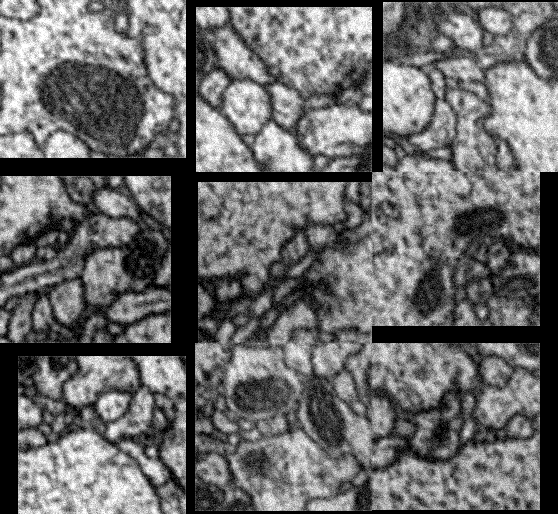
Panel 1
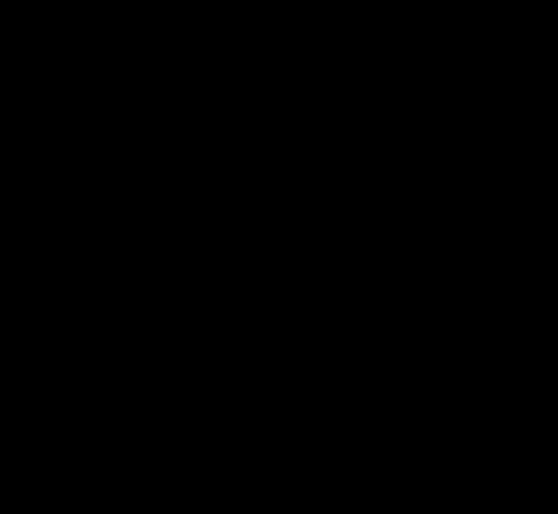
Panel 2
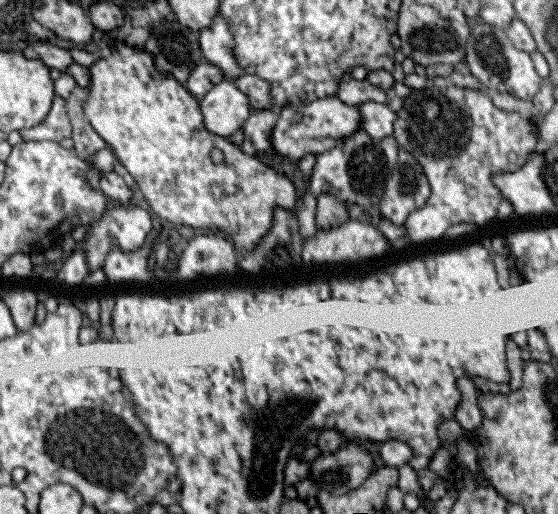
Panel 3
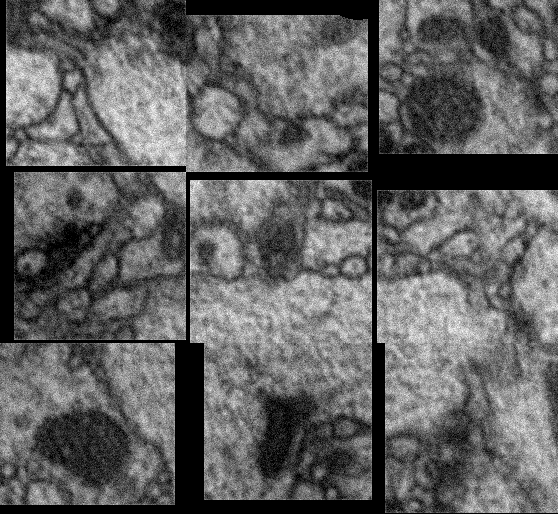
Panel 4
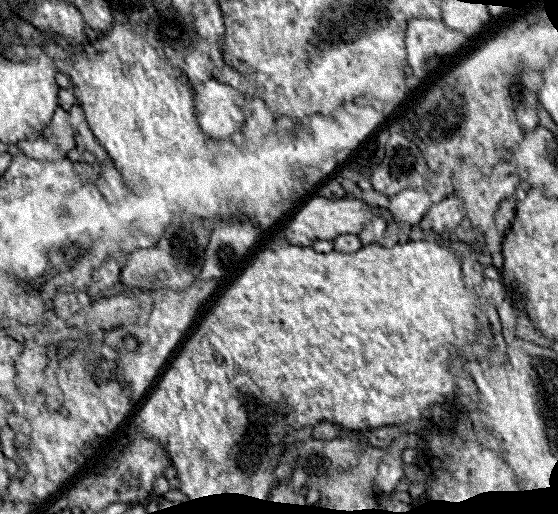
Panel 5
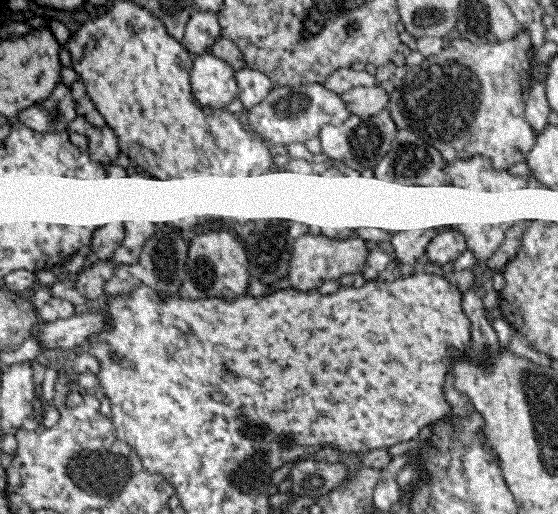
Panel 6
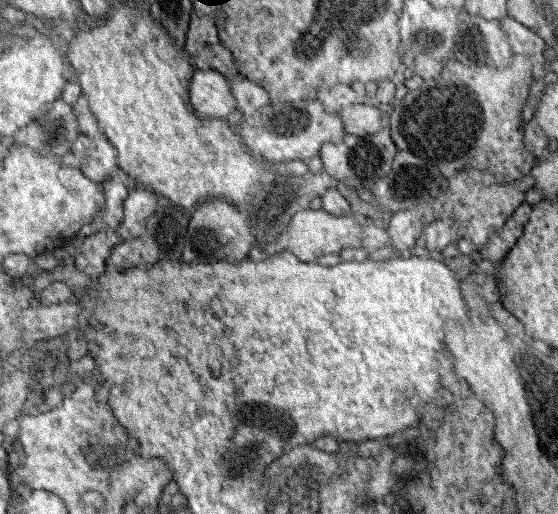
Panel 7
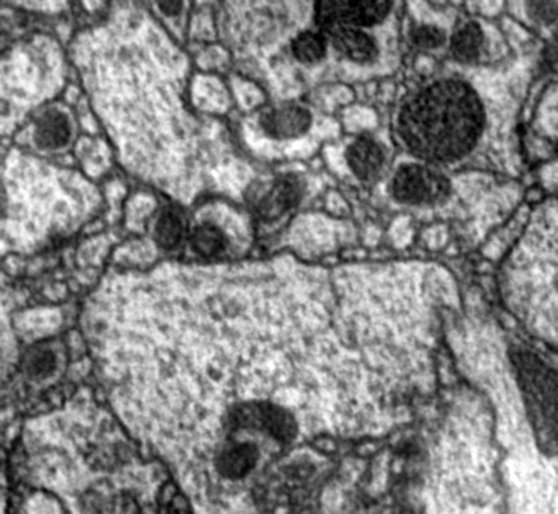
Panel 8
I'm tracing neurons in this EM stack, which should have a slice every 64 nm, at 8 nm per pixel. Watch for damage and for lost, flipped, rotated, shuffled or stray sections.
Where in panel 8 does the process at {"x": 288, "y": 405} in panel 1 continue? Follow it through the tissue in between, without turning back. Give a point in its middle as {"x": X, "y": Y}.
{"x": 428, "y": 29}

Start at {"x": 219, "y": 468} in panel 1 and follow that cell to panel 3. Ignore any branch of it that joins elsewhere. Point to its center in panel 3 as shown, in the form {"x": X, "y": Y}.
{"x": 378, "y": 119}

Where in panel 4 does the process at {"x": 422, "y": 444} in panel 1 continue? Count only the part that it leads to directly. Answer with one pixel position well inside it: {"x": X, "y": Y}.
{"x": 275, "y": 247}

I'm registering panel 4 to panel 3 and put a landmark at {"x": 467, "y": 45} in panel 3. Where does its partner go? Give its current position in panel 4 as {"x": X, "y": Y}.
{"x": 475, "y": 33}

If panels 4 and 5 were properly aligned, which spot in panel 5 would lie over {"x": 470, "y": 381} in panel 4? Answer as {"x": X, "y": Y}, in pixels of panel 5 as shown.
{"x": 460, "y": 374}

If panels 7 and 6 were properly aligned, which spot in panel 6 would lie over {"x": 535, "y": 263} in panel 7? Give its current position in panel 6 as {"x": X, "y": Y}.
{"x": 535, "y": 274}

